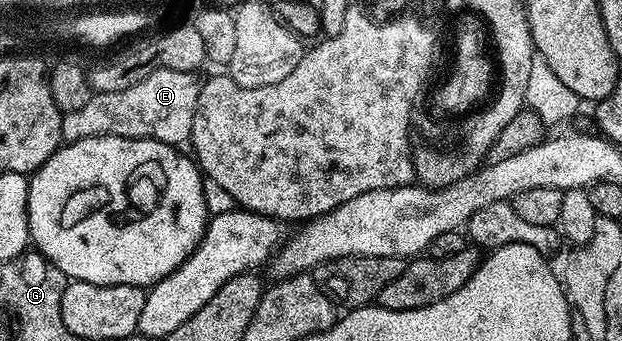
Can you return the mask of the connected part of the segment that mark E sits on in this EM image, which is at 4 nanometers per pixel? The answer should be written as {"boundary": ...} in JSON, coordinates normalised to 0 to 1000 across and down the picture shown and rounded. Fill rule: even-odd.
{"boundary":[[[256,205],[241,211],[235,235],[222,235],[222,246],[209,258],[196,258],[196,270],[150,273],[133,317],[101,337],[98,408],[113,419],[175,393],[204,405],[246,405],[288,431],[289,416],[301,419],[309,402],[323,249],[320,214]]]}

